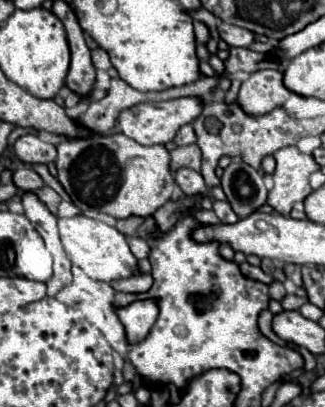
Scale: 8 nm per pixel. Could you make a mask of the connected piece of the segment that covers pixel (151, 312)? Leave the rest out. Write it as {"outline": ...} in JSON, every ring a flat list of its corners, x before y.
{"outline":[[138,299,124,307,108,305,108,309,112,309,122,321,128,343,140,343,158,319,158,301,154,299]]}

